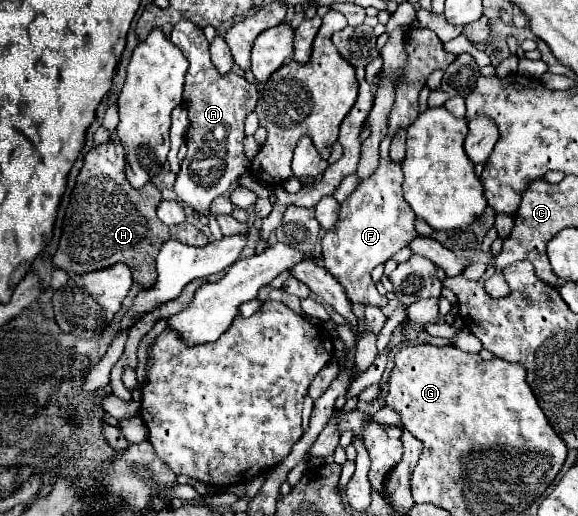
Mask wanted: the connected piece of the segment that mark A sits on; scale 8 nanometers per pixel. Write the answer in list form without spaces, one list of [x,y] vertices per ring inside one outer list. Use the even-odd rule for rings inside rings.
[[[180,21],[172,35],[172,43],[182,51],[182,55],[188,59],[190,67],[186,73],[184,83],[184,107],[188,109],[190,129],[186,131],[186,145],[188,155],[180,163],[180,173],[176,177],[174,193],[178,201],[184,201],[194,211],[208,217],[208,227],[218,241],[222,237],[220,227],[216,223],[216,217],[210,211],[210,203],[226,193],[242,173],[246,173],[246,159],[244,159],[244,121],[246,115],[254,111],[258,103],[256,85],[248,83],[244,77],[236,73],[220,75],[216,67],[210,61],[208,41],[204,37],[204,31],[196,27],[190,21]]]

